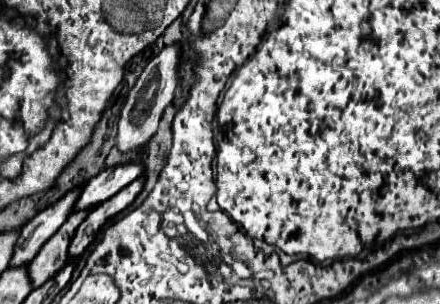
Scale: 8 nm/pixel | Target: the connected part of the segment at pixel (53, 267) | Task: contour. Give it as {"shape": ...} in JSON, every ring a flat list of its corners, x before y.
{"shape":[[91,209,71,213,69,219,59,227,59,231,43,245,43,249,29,263,33,287,43,285,47,279,51,279,63,267,63,263,67,261,67,249,69,249,71,237,75,235,75,229,79,227,79,223,83,223,83,219,89,215,89,211]]}

